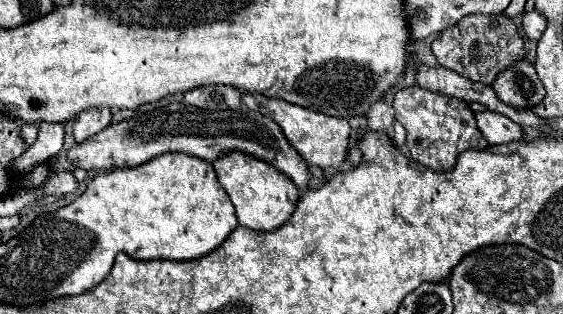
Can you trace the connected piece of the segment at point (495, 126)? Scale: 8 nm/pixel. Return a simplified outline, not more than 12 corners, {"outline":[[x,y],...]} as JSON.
{"outline":[[496,111],[476,113],[490,145],[520,141],[518,123]]}

